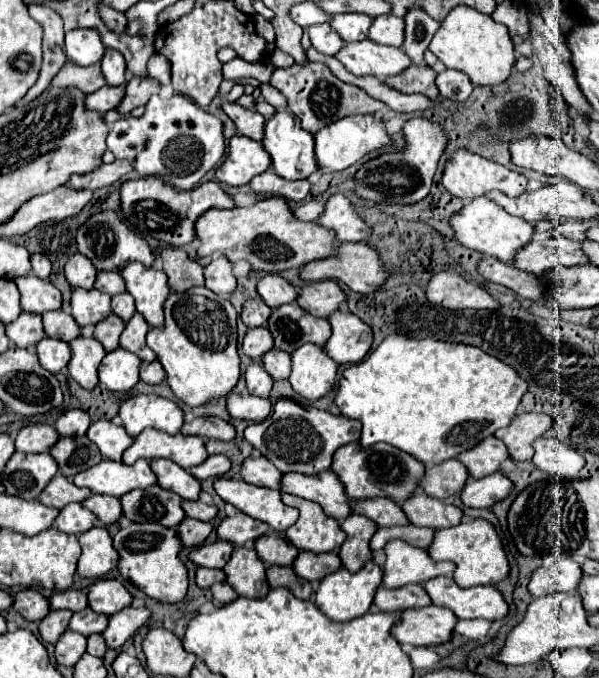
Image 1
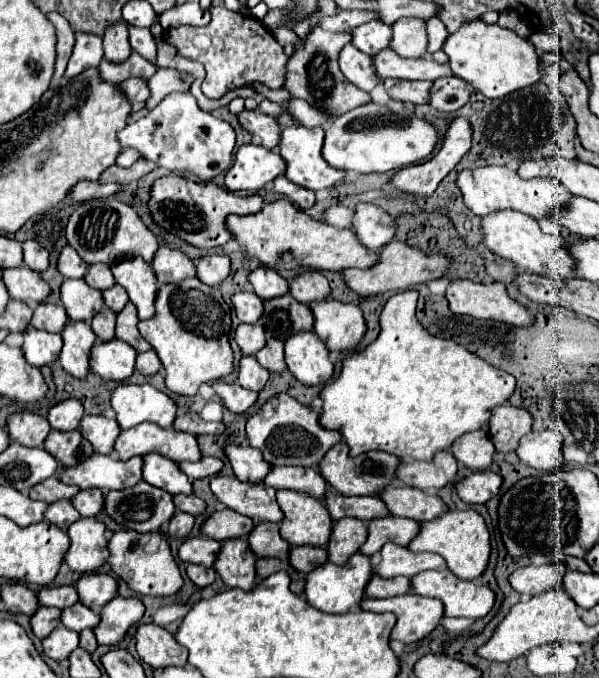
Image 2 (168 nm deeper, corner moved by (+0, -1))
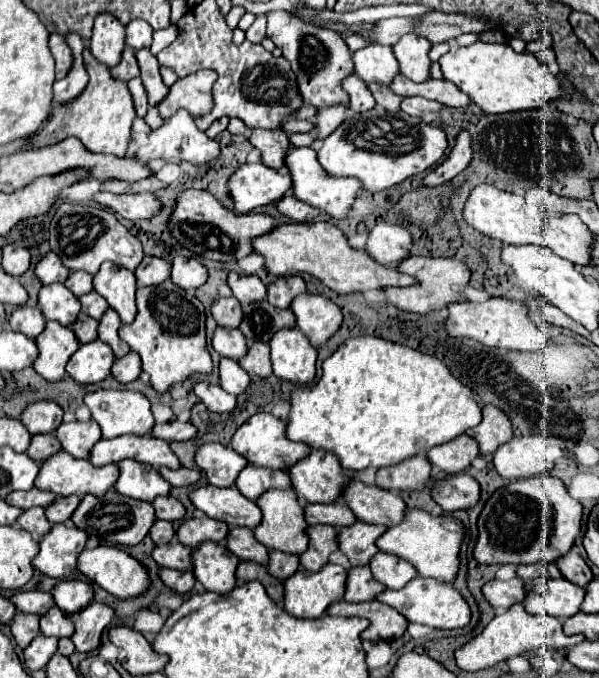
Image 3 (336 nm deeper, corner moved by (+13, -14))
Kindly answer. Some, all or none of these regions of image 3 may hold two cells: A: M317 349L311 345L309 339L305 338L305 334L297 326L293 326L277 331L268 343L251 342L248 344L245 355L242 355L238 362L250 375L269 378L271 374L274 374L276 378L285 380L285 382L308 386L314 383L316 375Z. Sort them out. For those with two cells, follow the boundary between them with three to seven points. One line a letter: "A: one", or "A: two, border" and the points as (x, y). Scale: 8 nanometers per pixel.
A: two, border (268, 343), (269, 358), (273, 373)

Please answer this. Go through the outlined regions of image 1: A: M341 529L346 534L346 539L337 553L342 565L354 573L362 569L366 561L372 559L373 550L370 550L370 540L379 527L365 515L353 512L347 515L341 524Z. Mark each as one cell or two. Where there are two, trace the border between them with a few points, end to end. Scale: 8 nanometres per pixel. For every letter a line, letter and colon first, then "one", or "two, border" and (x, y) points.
A: one

